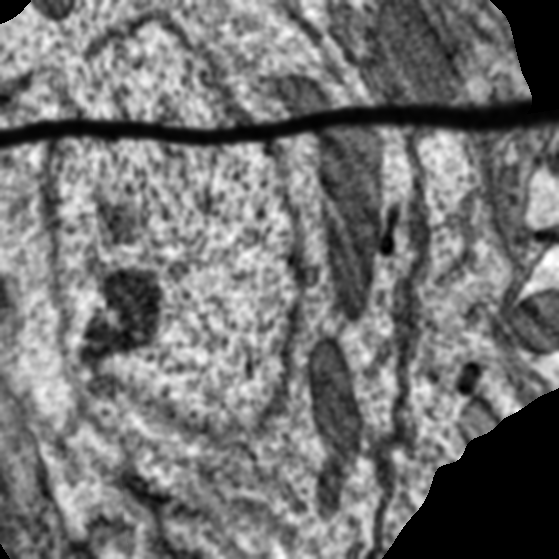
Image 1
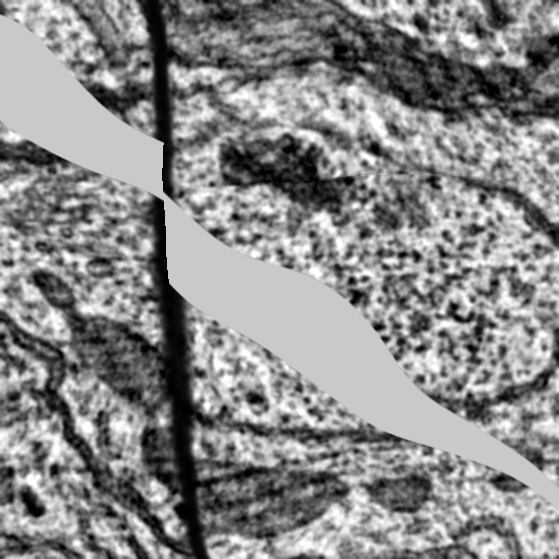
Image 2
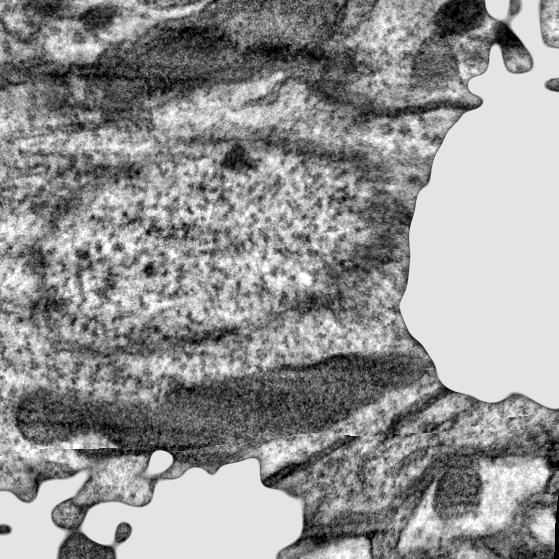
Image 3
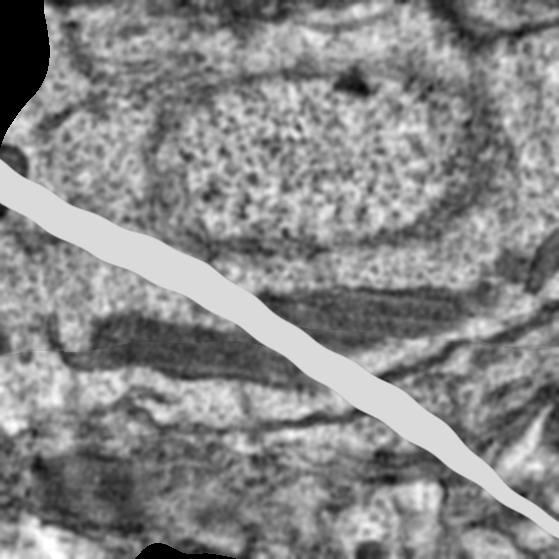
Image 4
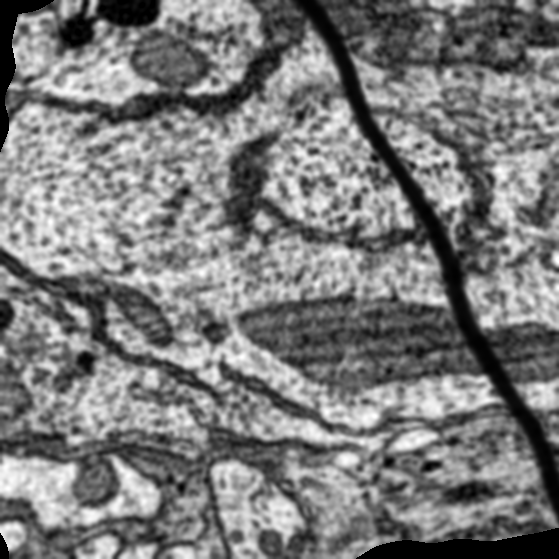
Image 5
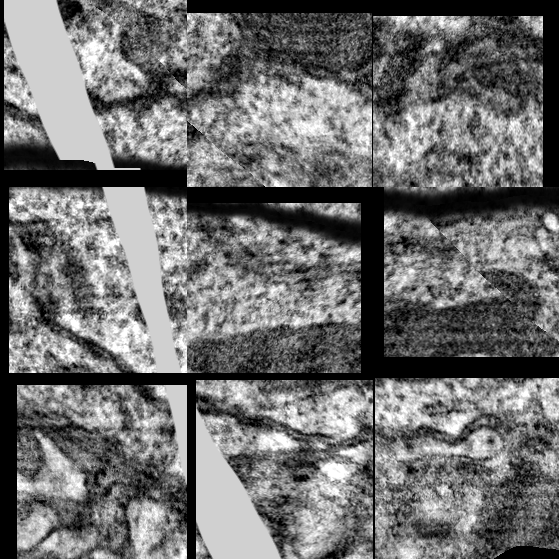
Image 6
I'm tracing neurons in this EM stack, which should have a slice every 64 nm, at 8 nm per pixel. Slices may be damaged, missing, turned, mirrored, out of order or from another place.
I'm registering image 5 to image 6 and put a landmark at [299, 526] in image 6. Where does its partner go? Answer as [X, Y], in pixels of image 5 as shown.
[317, 509]

